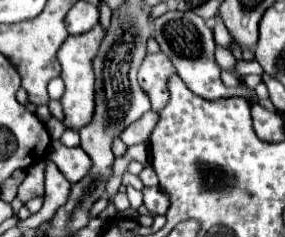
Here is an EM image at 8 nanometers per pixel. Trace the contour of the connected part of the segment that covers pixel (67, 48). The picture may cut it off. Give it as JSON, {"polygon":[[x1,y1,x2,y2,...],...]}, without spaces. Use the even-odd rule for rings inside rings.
{"polygon":[[102,26,90,30,88,36,68,36,62,48,58,50,58,60,62,64,62,80,66,82,66,94,62,96,64,120,72,130,80,130,88,124,94,112,94,74,92,74,92,58,98,52,98,44,102,40]]}

